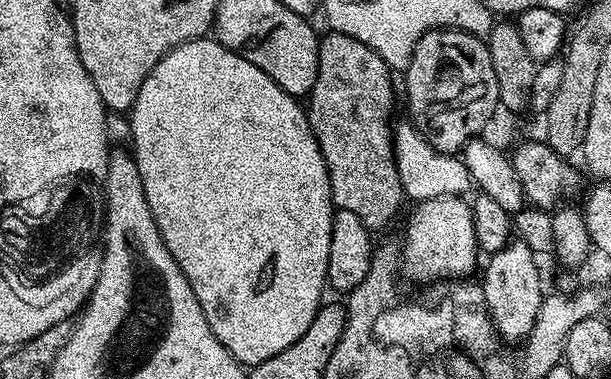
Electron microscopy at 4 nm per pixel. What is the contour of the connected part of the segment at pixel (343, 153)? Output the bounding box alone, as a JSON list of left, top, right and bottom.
[306,32,406,231]

